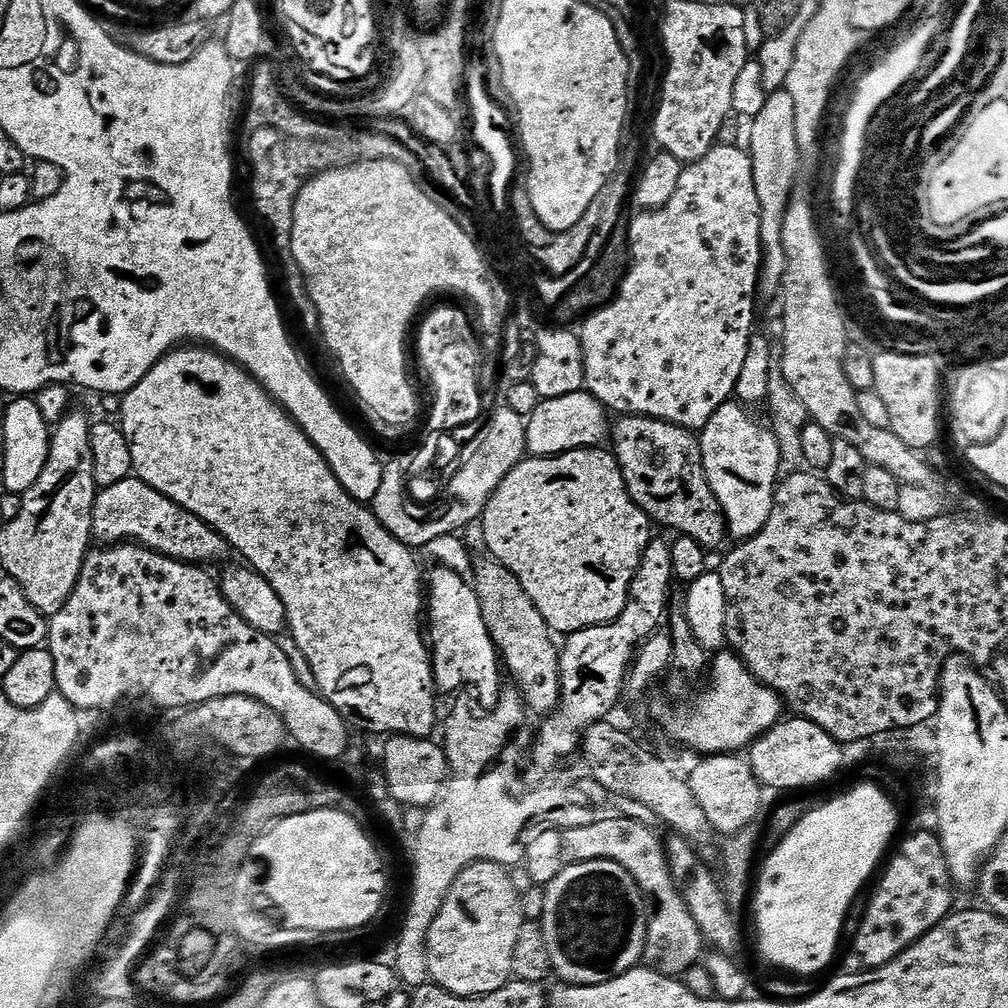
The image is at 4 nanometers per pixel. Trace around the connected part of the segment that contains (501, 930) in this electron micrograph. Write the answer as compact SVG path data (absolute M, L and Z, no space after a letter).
M480 860L462 870L449 890L442 910L438 910L438 918L434 918L430 926L428 975L431 983L455 996L485 996L506 986L513 979L514 948L518 943L519 931L526 921L520 901L522 895L514 888L505 865L495 864L492 860Z

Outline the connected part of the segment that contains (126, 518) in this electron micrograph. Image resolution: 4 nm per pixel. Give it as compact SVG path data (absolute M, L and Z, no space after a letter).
M135 478L114 482L114 486L97 491L92 511L92 535L97 541L108 546L117 542L135 542L144 545L145 548L153 548L163 556L197 566L208 566L208 563L220 564L230 555L230 549L222 534L218 534L206 522L202 522L202 518L190 514L190 510L178 506L178 502L166 498L166 494L154 490L154 486Z

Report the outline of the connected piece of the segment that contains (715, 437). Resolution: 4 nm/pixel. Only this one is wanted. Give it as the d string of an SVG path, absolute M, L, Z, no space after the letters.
M739 402L723 404L714 414L714 418L710 418L710 422L706 422L706 426L698 436L710 490L714 490L724 511L729 533L733 537L736 536L737 541L748 540L750 537L756 536L758 530L762 530L762 526L766 526L772 513L772 507L776 505L776 486L778 477L781 475L780 451L782 451L782 445L777 440L775 431L768 426L763 428L748 412L751 411Z

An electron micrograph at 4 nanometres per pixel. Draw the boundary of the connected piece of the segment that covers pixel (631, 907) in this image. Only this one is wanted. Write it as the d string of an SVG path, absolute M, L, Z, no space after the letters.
M591 860L590 862L582 862L581 864L569 864L558 874L558 878L554 878L554 882L547 885L544 896L544 918L542 917L542 925L546 938L546 946L549 947L550 958L552 959L552 972L566 984L601 984L607 980L618 978L622 974L626 974L632 968L637 967L641 963L640 960L646 956L646 945L648 943L648 910L644 902L644 896L640 892L639 886L634 882L634 878L622 866L618 866L618 862L613 860Z

